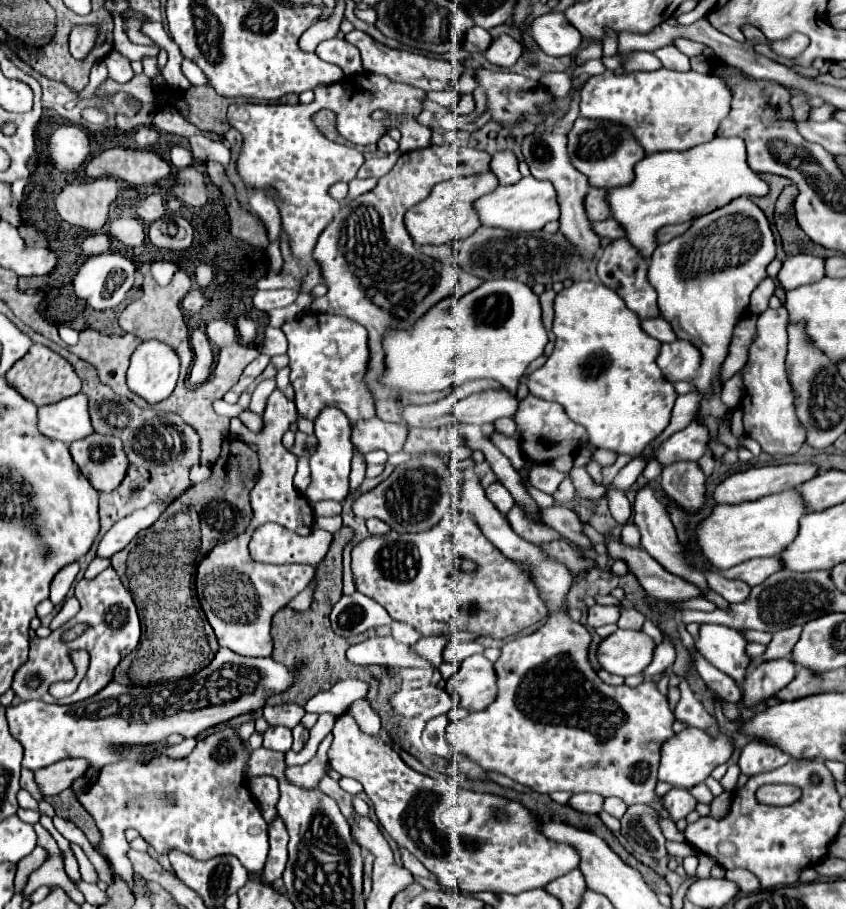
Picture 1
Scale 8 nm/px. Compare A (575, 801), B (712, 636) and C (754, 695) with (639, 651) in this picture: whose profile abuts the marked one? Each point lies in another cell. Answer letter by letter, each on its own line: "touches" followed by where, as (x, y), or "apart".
A: apart
B: apart
C: apart

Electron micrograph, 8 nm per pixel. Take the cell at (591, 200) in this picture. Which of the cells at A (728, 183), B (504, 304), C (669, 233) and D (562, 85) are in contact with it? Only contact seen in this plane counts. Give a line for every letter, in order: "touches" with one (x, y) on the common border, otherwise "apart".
A: touches (608, 204)
B: apart
C: apart
D: apart

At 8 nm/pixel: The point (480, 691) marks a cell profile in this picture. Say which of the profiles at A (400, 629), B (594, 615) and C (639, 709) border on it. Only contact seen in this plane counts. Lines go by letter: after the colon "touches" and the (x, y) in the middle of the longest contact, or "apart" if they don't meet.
A: apart
B: apart
C: touches (496, 694)

